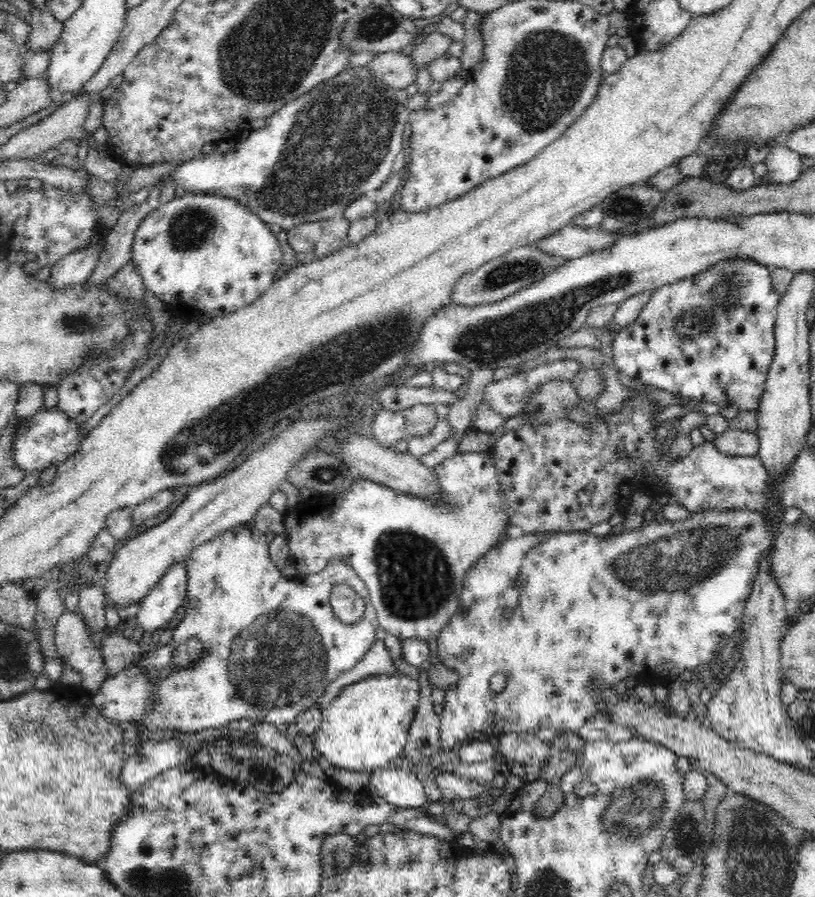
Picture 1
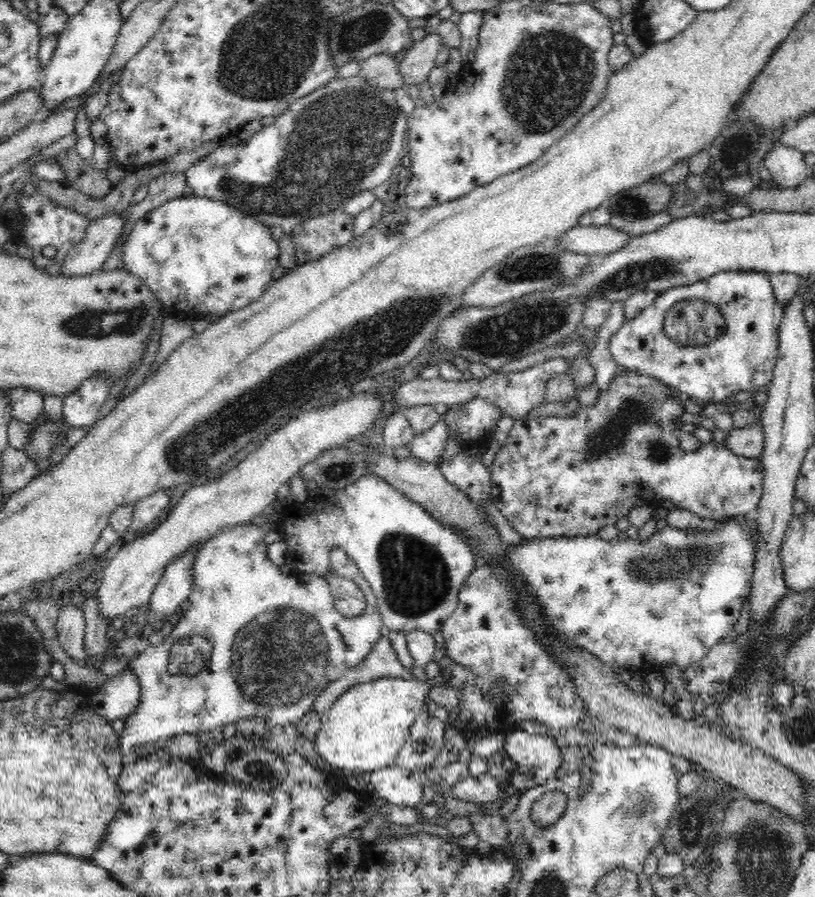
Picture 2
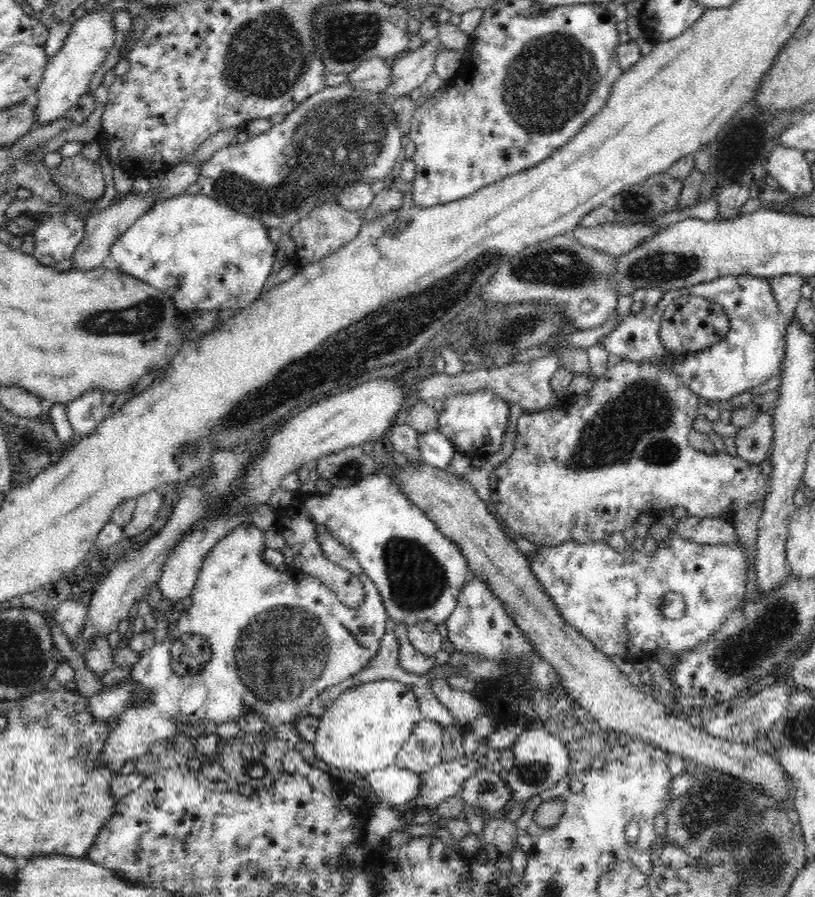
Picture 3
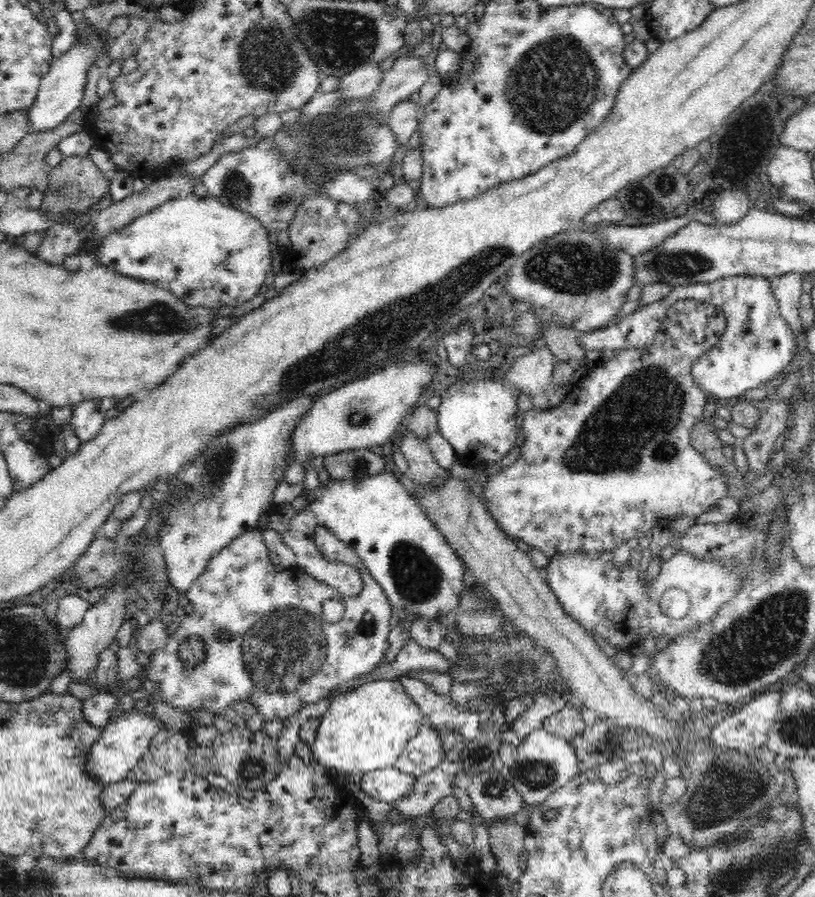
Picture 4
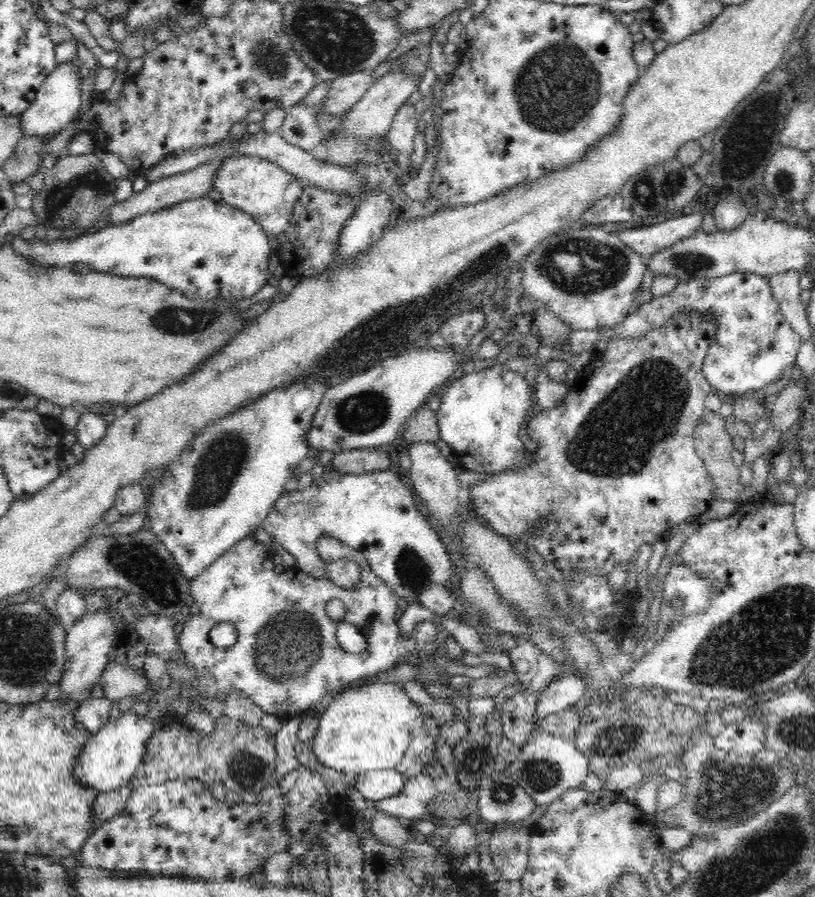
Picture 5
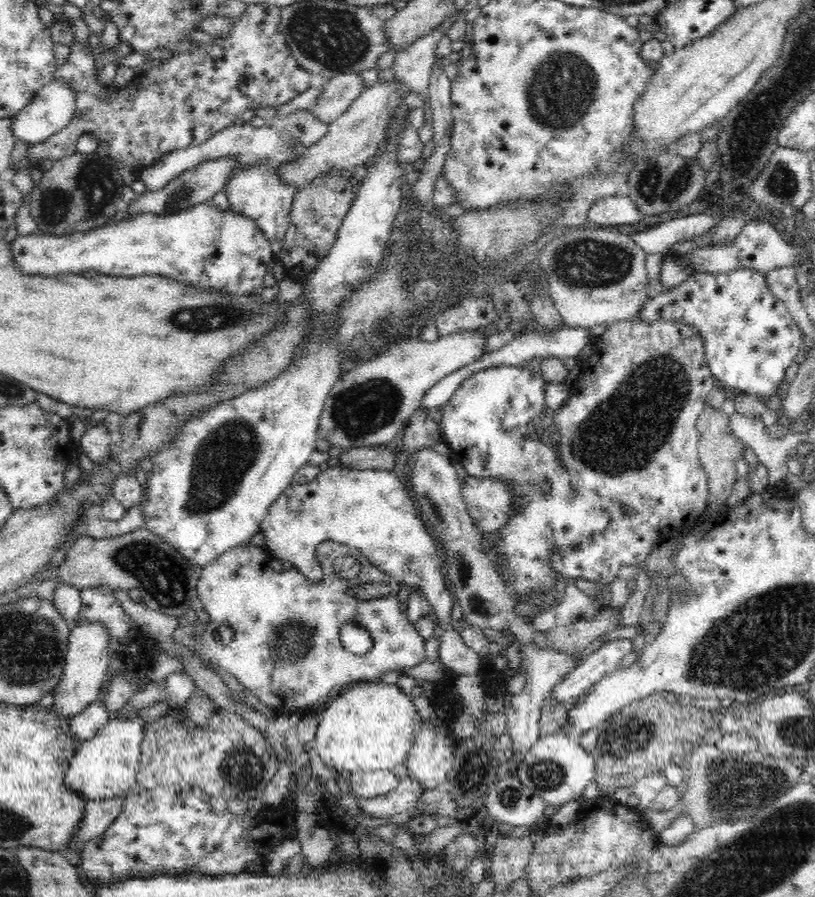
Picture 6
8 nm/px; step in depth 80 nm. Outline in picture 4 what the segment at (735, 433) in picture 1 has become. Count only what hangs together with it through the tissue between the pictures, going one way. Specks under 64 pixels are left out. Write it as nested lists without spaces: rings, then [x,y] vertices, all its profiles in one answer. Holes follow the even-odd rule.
[[[790,398],[782,399],[761,411],[753,431],[743,439],[742,450],[757,478],[766,472],[776,438],[787,431],[790,403]]]

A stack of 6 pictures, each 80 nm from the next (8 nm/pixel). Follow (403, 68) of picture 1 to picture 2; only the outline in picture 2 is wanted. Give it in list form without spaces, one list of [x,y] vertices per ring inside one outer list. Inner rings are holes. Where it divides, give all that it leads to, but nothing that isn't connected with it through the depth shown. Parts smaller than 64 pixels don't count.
[[[386,53],[372,55],[362,61],[358,75],[379,89],[399,89],[404,86],[404,77],[400,75],[400,61],[394,59],[394,55]]]

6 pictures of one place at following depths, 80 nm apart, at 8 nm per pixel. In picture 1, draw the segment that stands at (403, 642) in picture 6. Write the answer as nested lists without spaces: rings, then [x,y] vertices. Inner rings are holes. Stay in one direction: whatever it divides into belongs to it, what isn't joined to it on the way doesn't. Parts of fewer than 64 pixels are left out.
[[[251,523],[245,525],[239,525],[232,530],[224,531],[204,542],[200,546],[193,548],[183,560],[185,567],[187,568],[187,609],[185,616],[182,621],[176,626],[173,626],[173,637],[171,641],[162,647],[155,649],[145,649],[145,655],[141,660],[142,667],[146,673],[151,673],[154,671],[159,671],[160,669],[166,670],[168,674],[164,676],[162,681],[158,680],[156,682],[156,692],[154,692],[154,702],[150,704],[148,708],[148,715],[145,720],[140,722],[140,724],[134,725],[134,731],[136,736],[142,739],[142,734],[140,731],[143,728],[147,728],[150,731],[150,737],[167,736],[168,731],[176,731],[176,735],[179,733],[190,732],[196,733],[209,728],[220,729],[222,727],[227,727],[229,722],[241,720],[242,718],[250,719],[252,722],[268,722],[270,724],[276,725],[278,728],[284,728],[290,722],[295,722],[296,718],[300,716],[308,707],[316,703],[317,700],[322,696],[325,688],[348,670],[352,670],[359,660],[364,658],[364,655],[370,650],[372,643],[376,640],[375,632],[378,628],[379,622],[377,619],[376,609],[371,603],[371,598],[369,595],[369,590],[366,588],[363,580],[358,578],[358,575],[354,572],[351,566],[348,566],[343,560],[336,558],[336,560],[331,560],[330,563],[326,565],[326,568],[316,574],[308,574],[308,576],[294,577],[291,579],[286,579],[282,577],[280,569],[274,565],[274,562],[270,559],[270,553],[268,553],[268,542],[266,542],[265,533],[258,530]],[[334,584],[349,584],[358,596],[363,598],[365,602],[365,616],[360,622],[356,624],[344,624],[333,611],[331,607],[331,592]],[[190,638],[197,638],[202,644],[205,644],[205,655],[202,655],[195,663],[191,665],[186,664],[174,664],[174,650],[184,644],[186,640]]]

